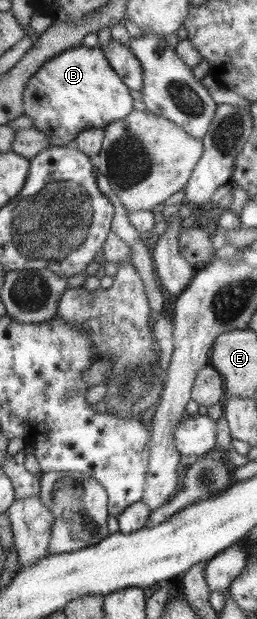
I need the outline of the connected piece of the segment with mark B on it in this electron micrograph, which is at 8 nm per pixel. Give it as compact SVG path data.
M78 45L57 53L53 58L44 61L41 68L33 73L23 91L23 112L33 120L33 127L47 135L53 147L71 145L75 137L84 130L104 128L109 123L125 118L133 110L133 97L129 87L121 76L111 68L99 46L85 47Z

